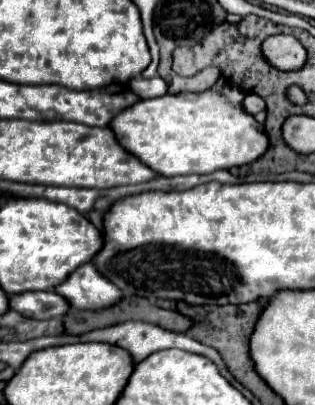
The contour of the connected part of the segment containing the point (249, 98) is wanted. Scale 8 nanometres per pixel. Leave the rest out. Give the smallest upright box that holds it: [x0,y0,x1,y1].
[244,92,266,114]

